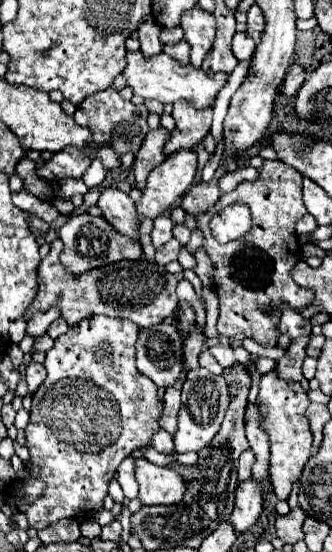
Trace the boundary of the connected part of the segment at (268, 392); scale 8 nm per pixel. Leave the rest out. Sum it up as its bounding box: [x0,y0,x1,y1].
[258,371,312,499]

